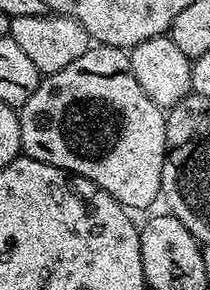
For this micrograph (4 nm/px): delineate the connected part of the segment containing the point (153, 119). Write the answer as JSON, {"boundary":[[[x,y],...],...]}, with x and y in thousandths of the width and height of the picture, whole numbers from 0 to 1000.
{"boundary":[[[443,155],[405,186],[371,193],[371,207],[352,207],[352,221],[314,221],[314,234],[195,266],[181,303],[152,321],[143,345],[124,345],[124,359],[90,369],[86,390],[95,400],[95,514],[129,541],[238,566],[281,586],[314,586],[329,603],[429,621],[471,655],[495,655],[538,690],[629,731],[652,731],[648,724],[676,721],[681,710],[714,707],[738,683],[748,693],[767,679],[771,566],[781,562],[781,528],[800,517],[790,428],[781,424],[790,393],[752,359],[733,359],[733,345],[714,345],[714,331],[695,331],[695,317],[676,317],[676,290],[657,290],[657,276],[638,276],[629,203],[576,162]]]}

